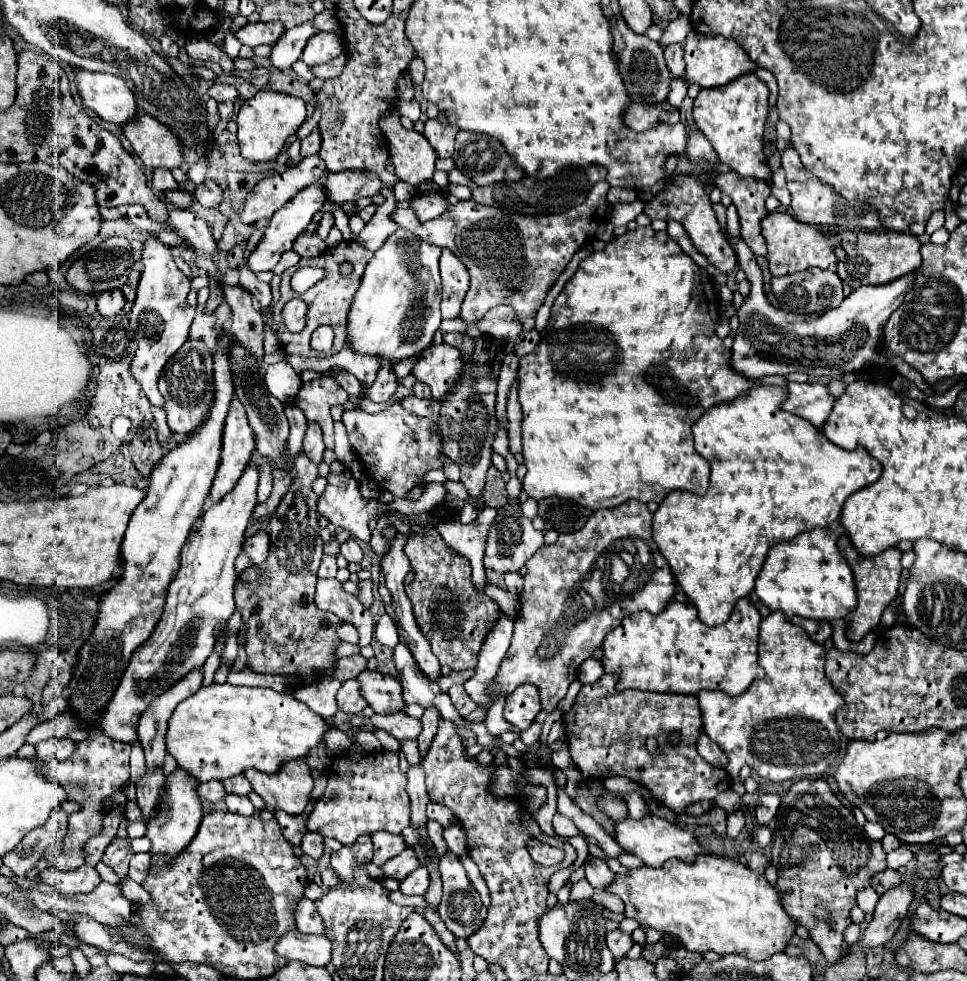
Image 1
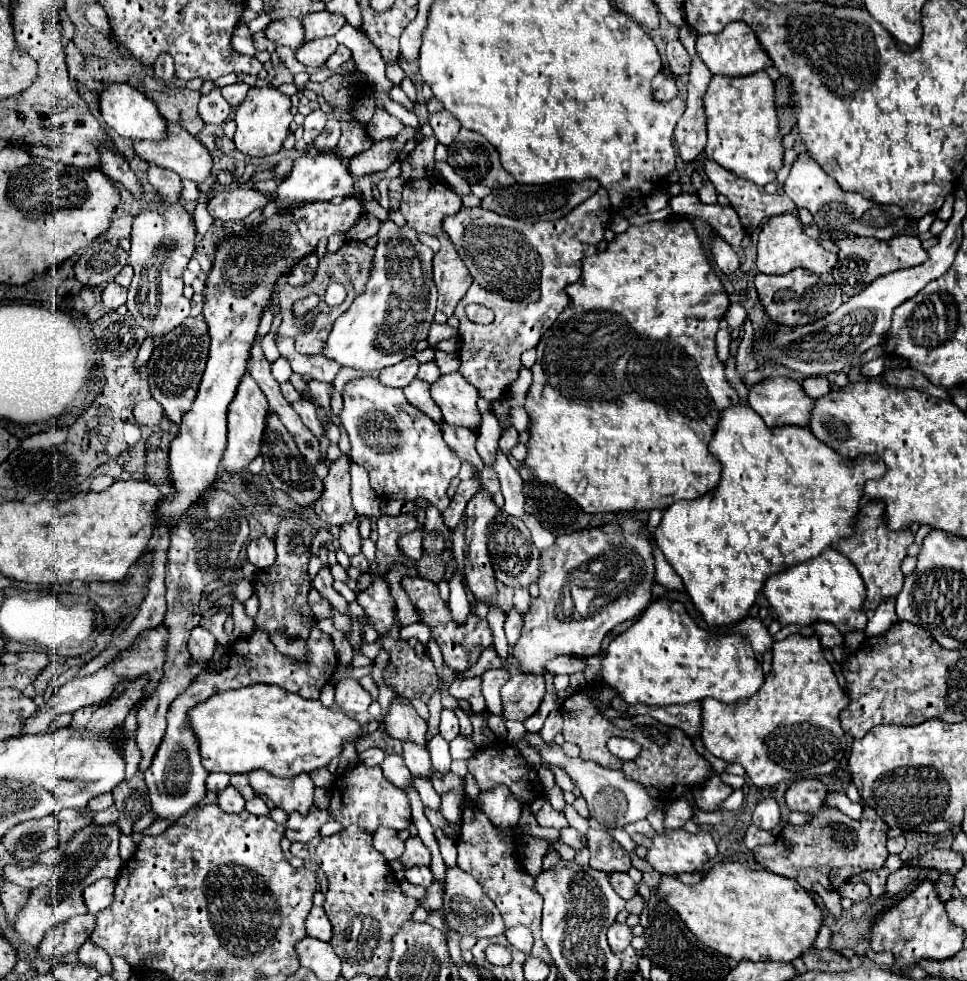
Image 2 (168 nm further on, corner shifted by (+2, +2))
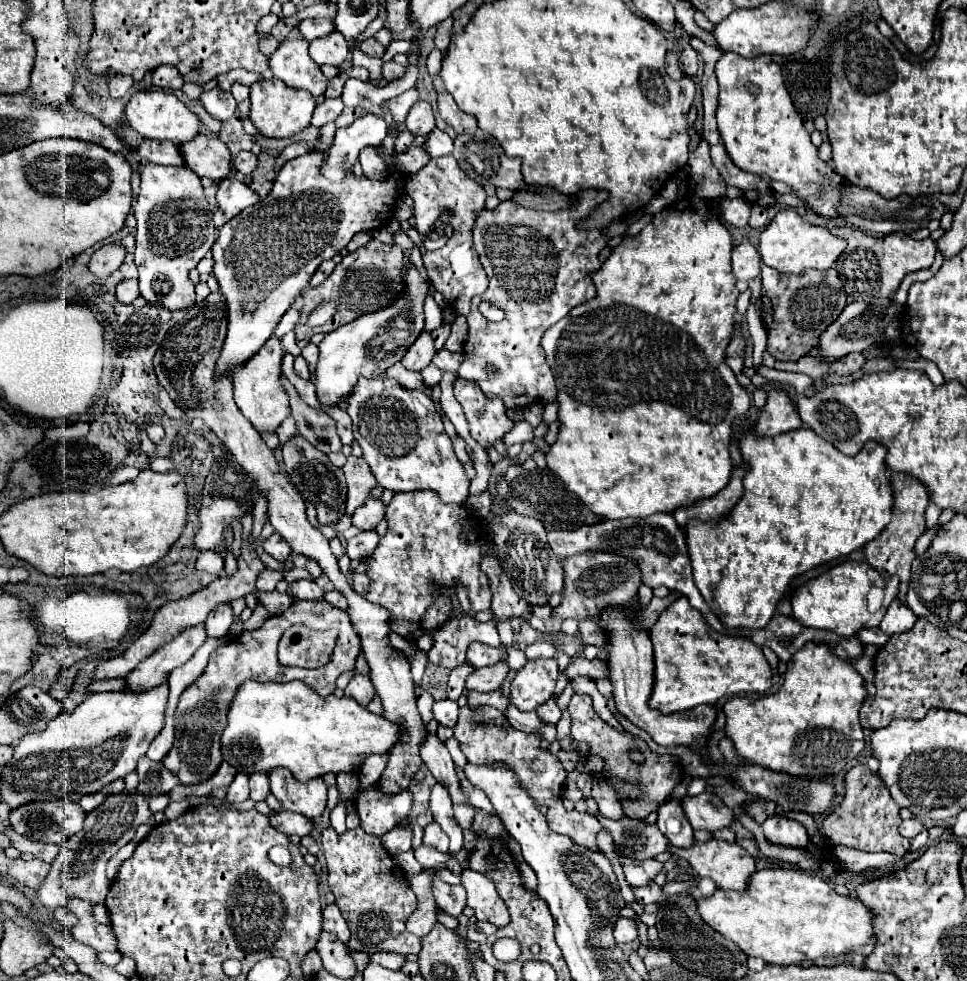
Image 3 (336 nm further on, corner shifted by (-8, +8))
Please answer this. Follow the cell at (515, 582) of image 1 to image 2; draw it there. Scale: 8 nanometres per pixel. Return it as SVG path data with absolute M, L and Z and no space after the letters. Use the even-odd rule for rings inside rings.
M516 588L514 590L514 606L520 614L524 614L528 610L528 604L530 604L530 594L526 588Z

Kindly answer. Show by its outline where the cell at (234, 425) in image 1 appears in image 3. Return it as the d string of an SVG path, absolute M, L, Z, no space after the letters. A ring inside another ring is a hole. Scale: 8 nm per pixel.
M272 336L266 340L266 344L250 358L246 360L232 376L234 380L234 400L240 408L240 412L252 422L256 430L276 430L278 424L290 416L288 396L286 388L282 388L282 358L286 350L280 344L280 338Z

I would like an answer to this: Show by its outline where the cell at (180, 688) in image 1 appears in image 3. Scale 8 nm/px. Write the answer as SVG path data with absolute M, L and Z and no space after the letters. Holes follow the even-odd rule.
M230 604L218 606L218 608L216 608L214 612L210 612L210 616L206 618L208 636L210 636L210 638L224 638L232 622L234 622L232 606L230 606Z

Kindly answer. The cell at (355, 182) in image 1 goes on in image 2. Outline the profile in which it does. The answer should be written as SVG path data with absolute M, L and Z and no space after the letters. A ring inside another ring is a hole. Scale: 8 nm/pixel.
M404 126L402 132L394 140L384 138L384 140L376 142L364 154L356 154L356 158L348 160L350 174L354 178L362 178L368 174L376 174L378 170L386 170L394 162L398 152L404 148L404 144L414 138L414 134L416 134L416 130L412 126Z

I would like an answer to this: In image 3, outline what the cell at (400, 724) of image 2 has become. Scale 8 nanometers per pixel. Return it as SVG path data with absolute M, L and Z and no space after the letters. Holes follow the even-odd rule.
M428 734L422 748L420 748L420 754L422 754L422 760L428 766L428 770L434 774L436 782L446 784L446 790L450 792L452 804L472 806L470 800L464 796L464 792L460 788L460 776L456 774L454 762L452 762L450 752L446 750L444 742L438 736Z

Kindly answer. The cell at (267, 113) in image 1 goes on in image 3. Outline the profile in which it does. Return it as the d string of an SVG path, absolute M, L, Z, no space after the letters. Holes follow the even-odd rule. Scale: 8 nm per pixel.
M278 78L256 80L250 86L250 102L252 102L250 120L260 130L262 136L270 136L270 138L288 138L288 136L300 132L302 128L306 128L310 124L312 112L316 108L316 100L308 90L290 88Z

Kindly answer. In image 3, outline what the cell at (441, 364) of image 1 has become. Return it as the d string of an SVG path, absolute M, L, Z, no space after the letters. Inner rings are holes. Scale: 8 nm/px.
M458 378L454 384L454 396L464 408L472 438L482 448L490 450L496 440L502 440L504 434L512 430L514 422L506 416L502 400L486 400L476 384Z

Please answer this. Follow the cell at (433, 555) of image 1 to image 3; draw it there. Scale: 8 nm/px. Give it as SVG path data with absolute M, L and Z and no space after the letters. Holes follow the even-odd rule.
M472 642L468 646L468 662L474 668L496 664L496 662L506 660L507 656L507 647L503 644L498 648L494 648L494 646L488 646L488 644L482 644L482 642Z

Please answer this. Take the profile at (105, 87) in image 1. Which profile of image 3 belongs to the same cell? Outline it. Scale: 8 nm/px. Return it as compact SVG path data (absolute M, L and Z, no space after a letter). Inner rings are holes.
M144 90L136 92L134 98L126 106L126 122L142 136L150 140L172 140L178 144L190 142L196 134L200 134L200 118L186 108L174 94L162 90Z

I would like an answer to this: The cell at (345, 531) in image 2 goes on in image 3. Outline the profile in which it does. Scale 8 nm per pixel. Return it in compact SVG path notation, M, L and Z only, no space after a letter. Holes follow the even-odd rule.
M366 498L366 502L354 512L352 524L360 530L374 530L384 516L384 504L380 498Z

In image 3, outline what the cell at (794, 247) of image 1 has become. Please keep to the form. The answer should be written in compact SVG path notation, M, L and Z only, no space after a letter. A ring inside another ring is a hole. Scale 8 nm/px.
M786 208L786 210L780 210L774 216L774 220L762 230L758 252L766 266L784 274L800 274L808 268L828 270L844 252L844 248L846 248L846 242L842 238L836 238L830 230L822 226L812 226L796 210Z

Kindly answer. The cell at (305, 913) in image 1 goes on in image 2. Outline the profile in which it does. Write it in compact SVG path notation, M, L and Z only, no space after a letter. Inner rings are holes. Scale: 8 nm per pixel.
M314 906L306 918L306 934L324 942L330 942L332 938L332 926L326 918L326 912L320 906Z

